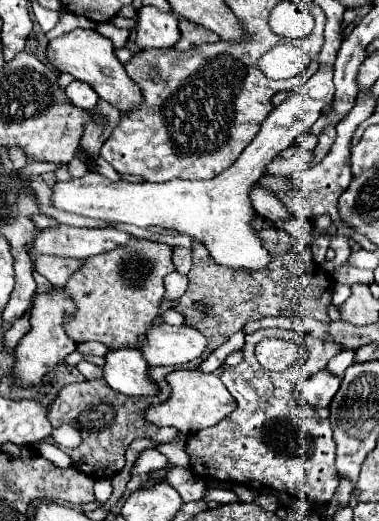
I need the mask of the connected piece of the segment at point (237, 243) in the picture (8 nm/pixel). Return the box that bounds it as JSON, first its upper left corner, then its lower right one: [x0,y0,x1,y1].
[54,66,334,271]

